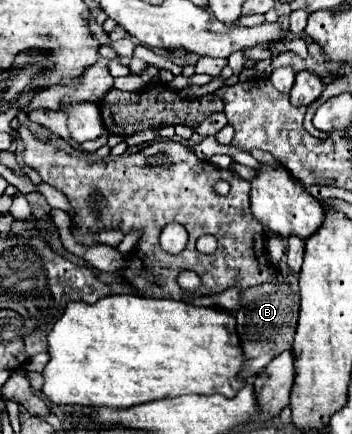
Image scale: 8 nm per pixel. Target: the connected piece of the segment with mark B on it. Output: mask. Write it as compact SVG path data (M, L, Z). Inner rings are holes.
M272 280L260 286L252 286L248 290L240 290L240 306L236 310L236 318L238 318L240 342L246 354L246 366L242 370L242 378L256 376L270 364L272 358L292 348L298 312L300 312L300 296L288 282Z

